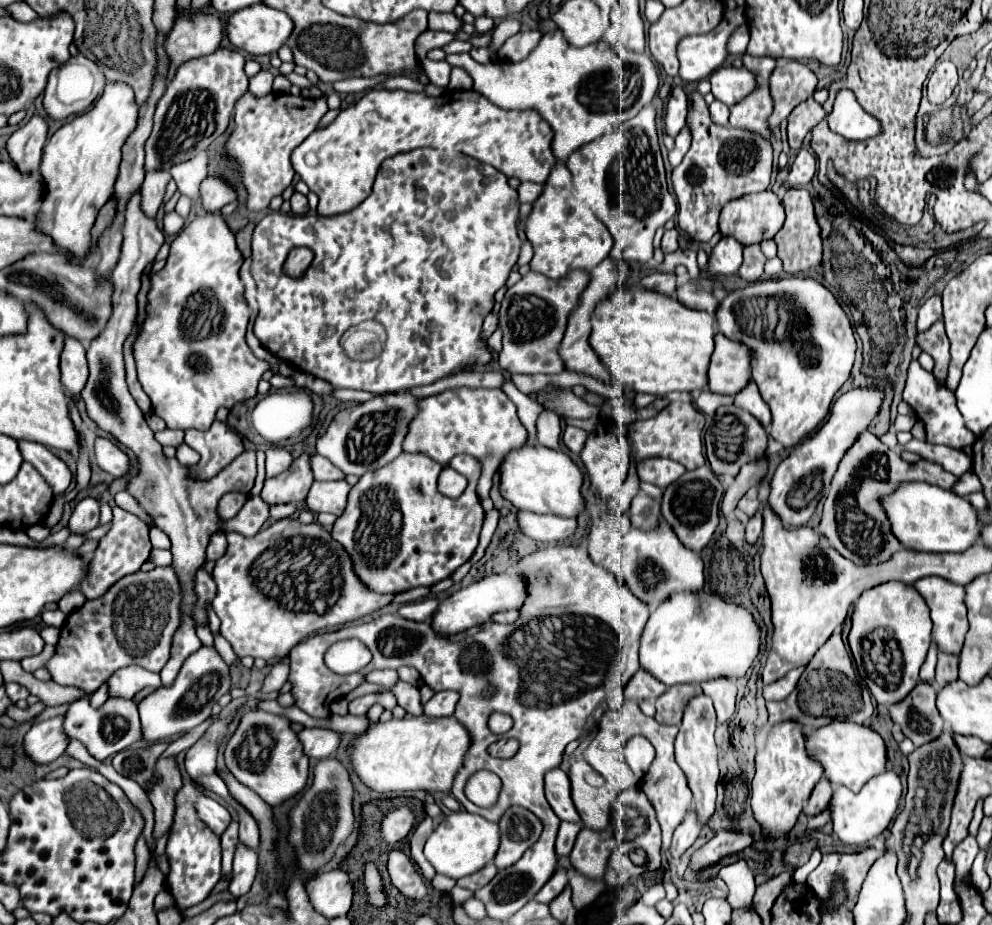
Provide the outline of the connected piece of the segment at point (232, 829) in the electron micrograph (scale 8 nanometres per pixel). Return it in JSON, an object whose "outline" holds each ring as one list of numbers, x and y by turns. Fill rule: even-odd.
{"outline":[[236,821,230,823,230,827,220,837,220,841,222,841,222,873,228,875,232,871,232,855,238,843,238,823]]}

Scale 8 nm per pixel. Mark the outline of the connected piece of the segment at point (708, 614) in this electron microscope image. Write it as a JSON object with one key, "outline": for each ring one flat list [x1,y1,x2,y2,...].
{"outline":[[702,591,684,593,684,595,672,595,654,613,650,613,650,619,640,635,640,667,658,681,662,681,666,687,680,683,702,683,708,679,716,679,718,675,740,679,752,667,758,649,760,649,760,631,748,609,726,603,720,597]]}

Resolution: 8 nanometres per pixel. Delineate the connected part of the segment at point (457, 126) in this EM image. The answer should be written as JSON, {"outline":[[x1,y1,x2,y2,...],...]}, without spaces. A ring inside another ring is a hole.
{"outline":[[372,89,354,105,342,109,338,117,324,129,314,131,296,151,292,153,292,165,298,177,318,195,318,215,330,217,342,211,348,211,362,203,370,191,380,163,392,155,412,151,418,147,434,147,434,149,456,149,464,155,470,155,482,163,492,165,502,171,506,177,518,177,520,181,544,183,548,179,548,171,552,171,552,163,556,163,552,155,552,131,548,123,536,111,504,111,494,103,488,103,484,95,478,91,444,91,440,97,428,97,424,93,410,91,388,91,388,89],[314,153,318,163,308,165,306,155]]}

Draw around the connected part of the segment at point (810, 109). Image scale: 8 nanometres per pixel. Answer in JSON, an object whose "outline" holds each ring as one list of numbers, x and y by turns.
{"outline":[[814,99,800,103,788,117,788,143,792,149,800,149,804,135,824,119,826,111]]}

